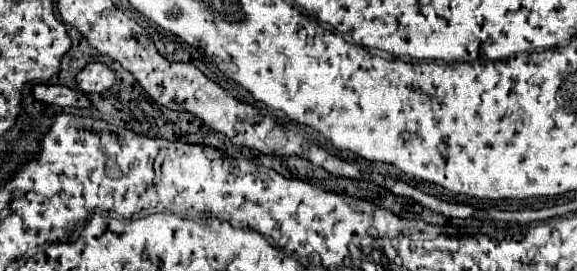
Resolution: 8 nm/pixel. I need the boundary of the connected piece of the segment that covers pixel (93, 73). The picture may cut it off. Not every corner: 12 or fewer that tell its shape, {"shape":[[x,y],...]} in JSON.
{"shape":[[87,64],[77,74],[77,88],[85,94],[105,92],[115,74],[105,64]]}

